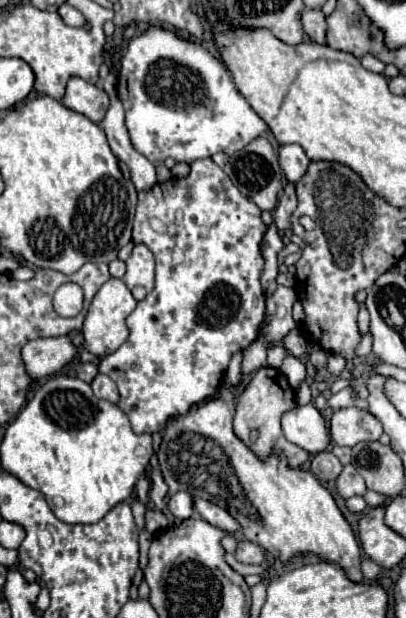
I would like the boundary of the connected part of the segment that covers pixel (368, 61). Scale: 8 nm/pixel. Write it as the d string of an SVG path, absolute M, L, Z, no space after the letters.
M365 54L365 56L361 58L361 64L363 64L367 70L377 72L377 74L383 74L383 70L385 70L385 64L379 62L379 60L377 60L375 56L371 56L371 54Z

